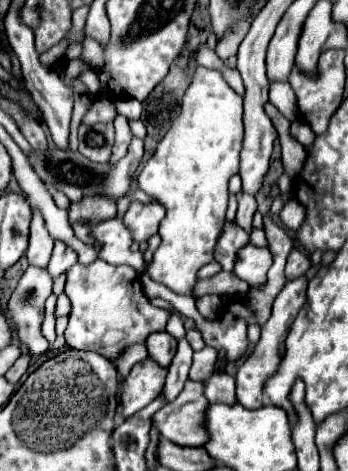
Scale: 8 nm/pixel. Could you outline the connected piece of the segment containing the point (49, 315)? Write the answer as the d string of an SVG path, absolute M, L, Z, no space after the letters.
M49 296L47 302L45 302L43 332L45 332L45 338L47 338L49 342L55 340L55 300L57 300L57 296Z

